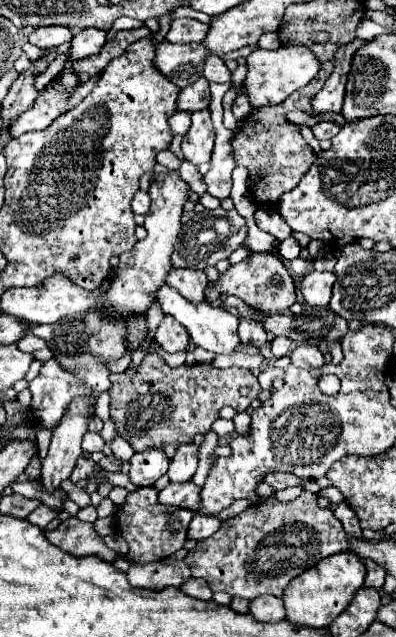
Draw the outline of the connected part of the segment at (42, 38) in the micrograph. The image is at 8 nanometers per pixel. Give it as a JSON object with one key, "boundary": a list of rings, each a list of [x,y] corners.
{"boundary":[[[36,27],[32,33],[30,33],[30,43],[40,47],[40,49],[46,49],[46,47],[58,47],[66,41],[72,39],[72,33],[66,29],[66,27]]]}

